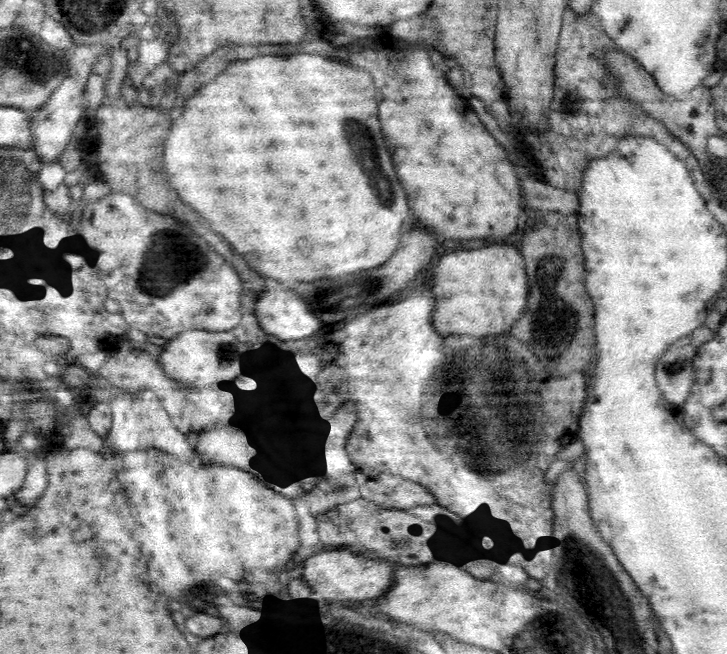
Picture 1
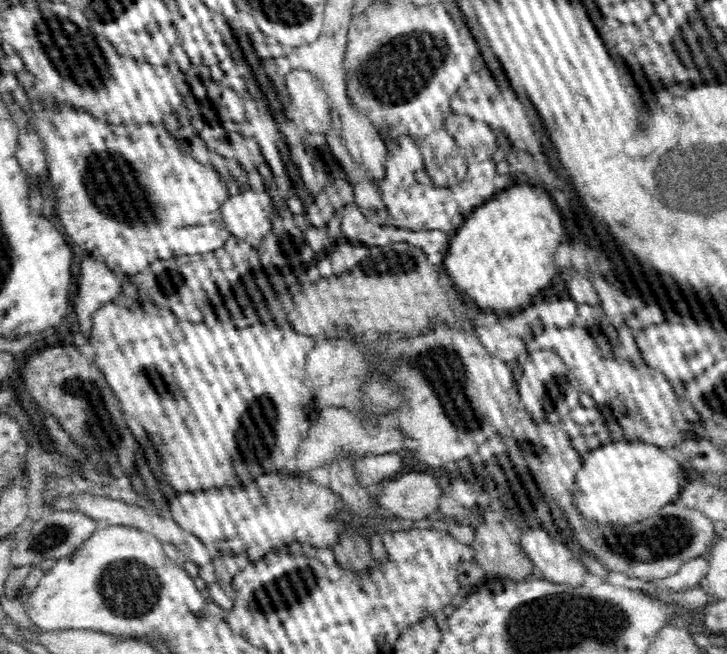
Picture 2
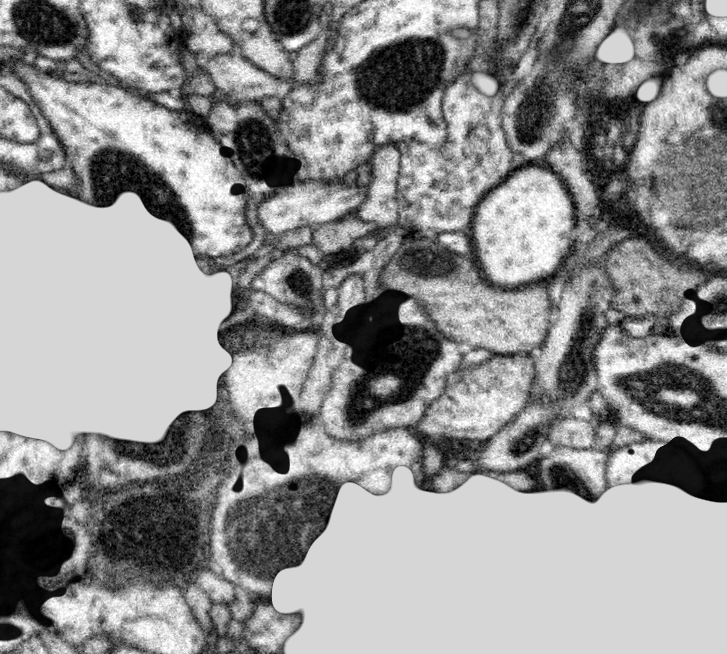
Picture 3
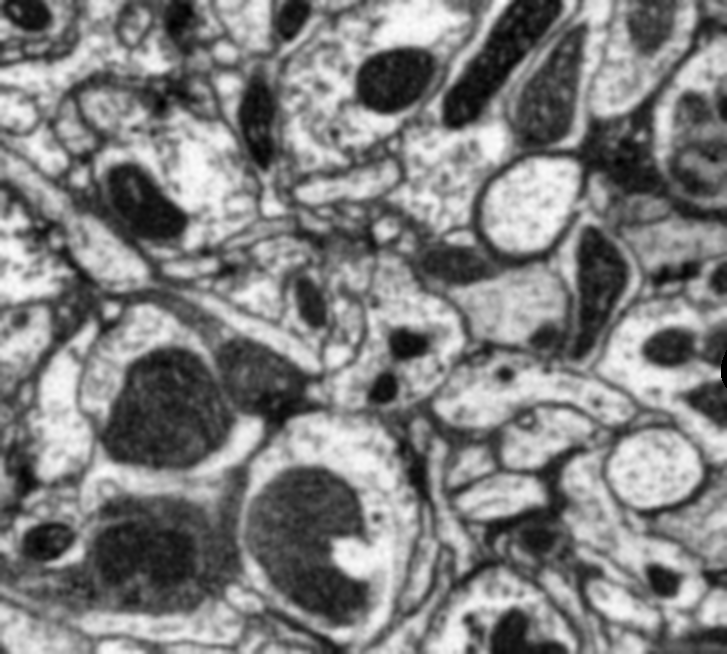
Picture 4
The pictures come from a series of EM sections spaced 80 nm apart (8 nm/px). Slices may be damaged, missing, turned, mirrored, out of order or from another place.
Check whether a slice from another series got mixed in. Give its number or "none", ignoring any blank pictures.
1

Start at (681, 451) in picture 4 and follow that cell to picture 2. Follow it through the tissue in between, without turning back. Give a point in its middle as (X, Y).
(627, 483)

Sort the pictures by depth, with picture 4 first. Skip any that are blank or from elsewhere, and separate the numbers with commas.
4, 3, 2

